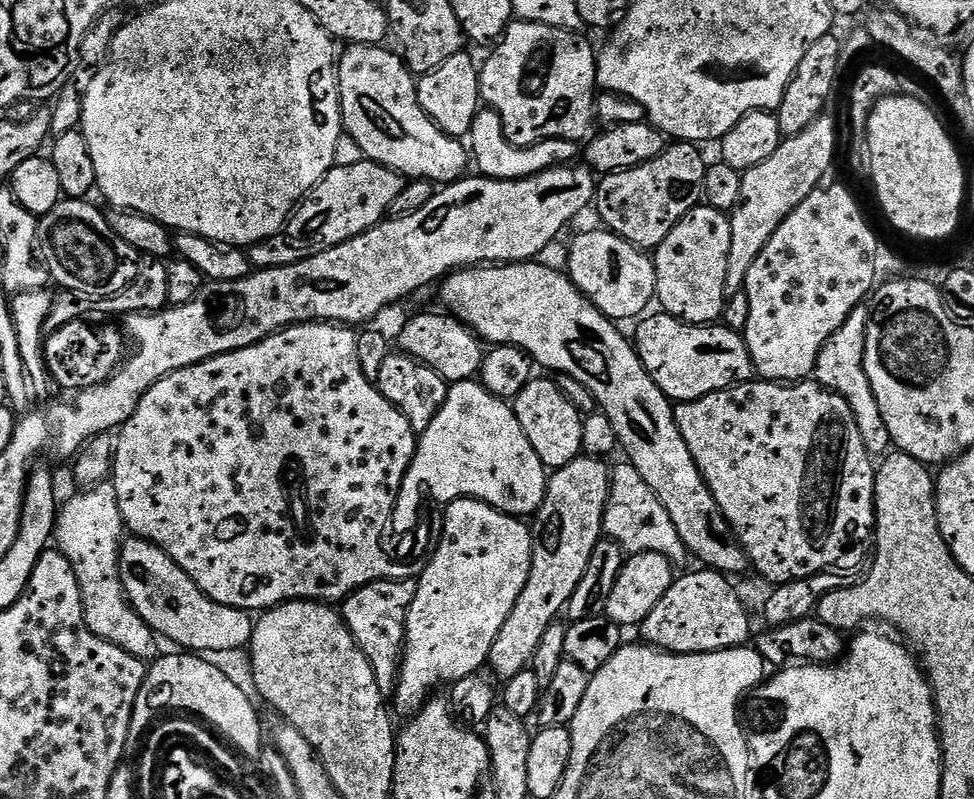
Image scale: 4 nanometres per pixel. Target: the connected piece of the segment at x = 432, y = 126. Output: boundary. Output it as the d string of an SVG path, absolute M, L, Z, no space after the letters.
M353 44L345 47L342 55L338 60L338 75L340 78L340 113L344 119L344 132L354 138L354 142L360 147L361 153L367 159L372 160L376 164L386 166L390 170L400 173L405 178L411 178L412 180L430 180L437 185L443 186L445 184L454 184L457 180L461 179L465 175L464 167L470 164L470 156L464 148L459 139L455 136L448 136L445 132L438 127L429 116L424 113L422 106L420 105L420 99L416 93L417 81L414 79L413 73L408 71L408 65L404 63L403 59L395 51L387 52L387 47L373 46L370 44Z

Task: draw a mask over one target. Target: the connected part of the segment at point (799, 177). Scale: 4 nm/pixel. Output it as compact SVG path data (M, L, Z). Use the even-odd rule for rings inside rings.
M831 115L819 116L802 134L781 139L778 150L766 162L742 175L738 206L730 213L730 262L726 262L726 297L743 292L746 274L754 258L762 254L766 242L782 222L811 192L825 183L824 175L832 168L836 156L836 124Z

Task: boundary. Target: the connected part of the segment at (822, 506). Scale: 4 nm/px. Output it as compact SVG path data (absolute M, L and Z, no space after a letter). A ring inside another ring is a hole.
M753 379L746 384L733 384L720 392L711 392L697 400L685 400L674 408L678 430L710 490L714 494L714 502L722 510L726 522L732 527L732 533L739 540L748 556L749 565L760 576L769 580L769 585L788 584L792 580L805 580L817 576L819 572L835 569L835 564L844 556L847 548L855 544L864 544L873 539L876 531L876 470L873 453L868 451L866 442L862 442L862 433L858 430L858 422L854 422L854 410L836 392L824 388L815 382L793 382L782 384L770 380Z

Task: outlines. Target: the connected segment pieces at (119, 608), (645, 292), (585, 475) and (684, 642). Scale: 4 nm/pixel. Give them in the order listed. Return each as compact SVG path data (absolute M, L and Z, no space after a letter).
M111 482L97 484L83 493L76 516L60 514L56 519L54 544L72 563L84 603L84 621L98 638L126 650L134 658L152 662L161 655L158 637L138 613L132 611L120 581L120 546L125 535L124 519L118 510L118 494Z
M599 231L584 232L573 242L568 252L567 275L603 316L613 322L635 321L656 300L656 261L647 251L636 248L616 233Z
M579 455L566 466L555 469L549 475L548 489L544 491L542 506L534 513L532 529L532 565L526 578L526 586L522 594L518 594L518 602L514 602L514 610L510 610L510 618L502 622L502 630L498 630L498 638L494 638L494 646L490 646L487 667L492 668L500 682L514 678L514 674L529 671L534 650L542 642L542 634L548 627L561 619L567 609L574 590L578 590L578 582L582 582L582 574L586 574L586 565L590 562L590 554L594 546L602 538L604 527L604 501L608 499L610 468L603 459L595 456Z
M711 570L700 571L704 572L692 572L681 580L680 577L673 579L670 590L662 594L662 602L658 602L644 623L639 625L638 632L644 635L641 636L643 643L678 656L743 648L749 643L753 635L752 620L739 594L732 589L728 581L731 579Z

